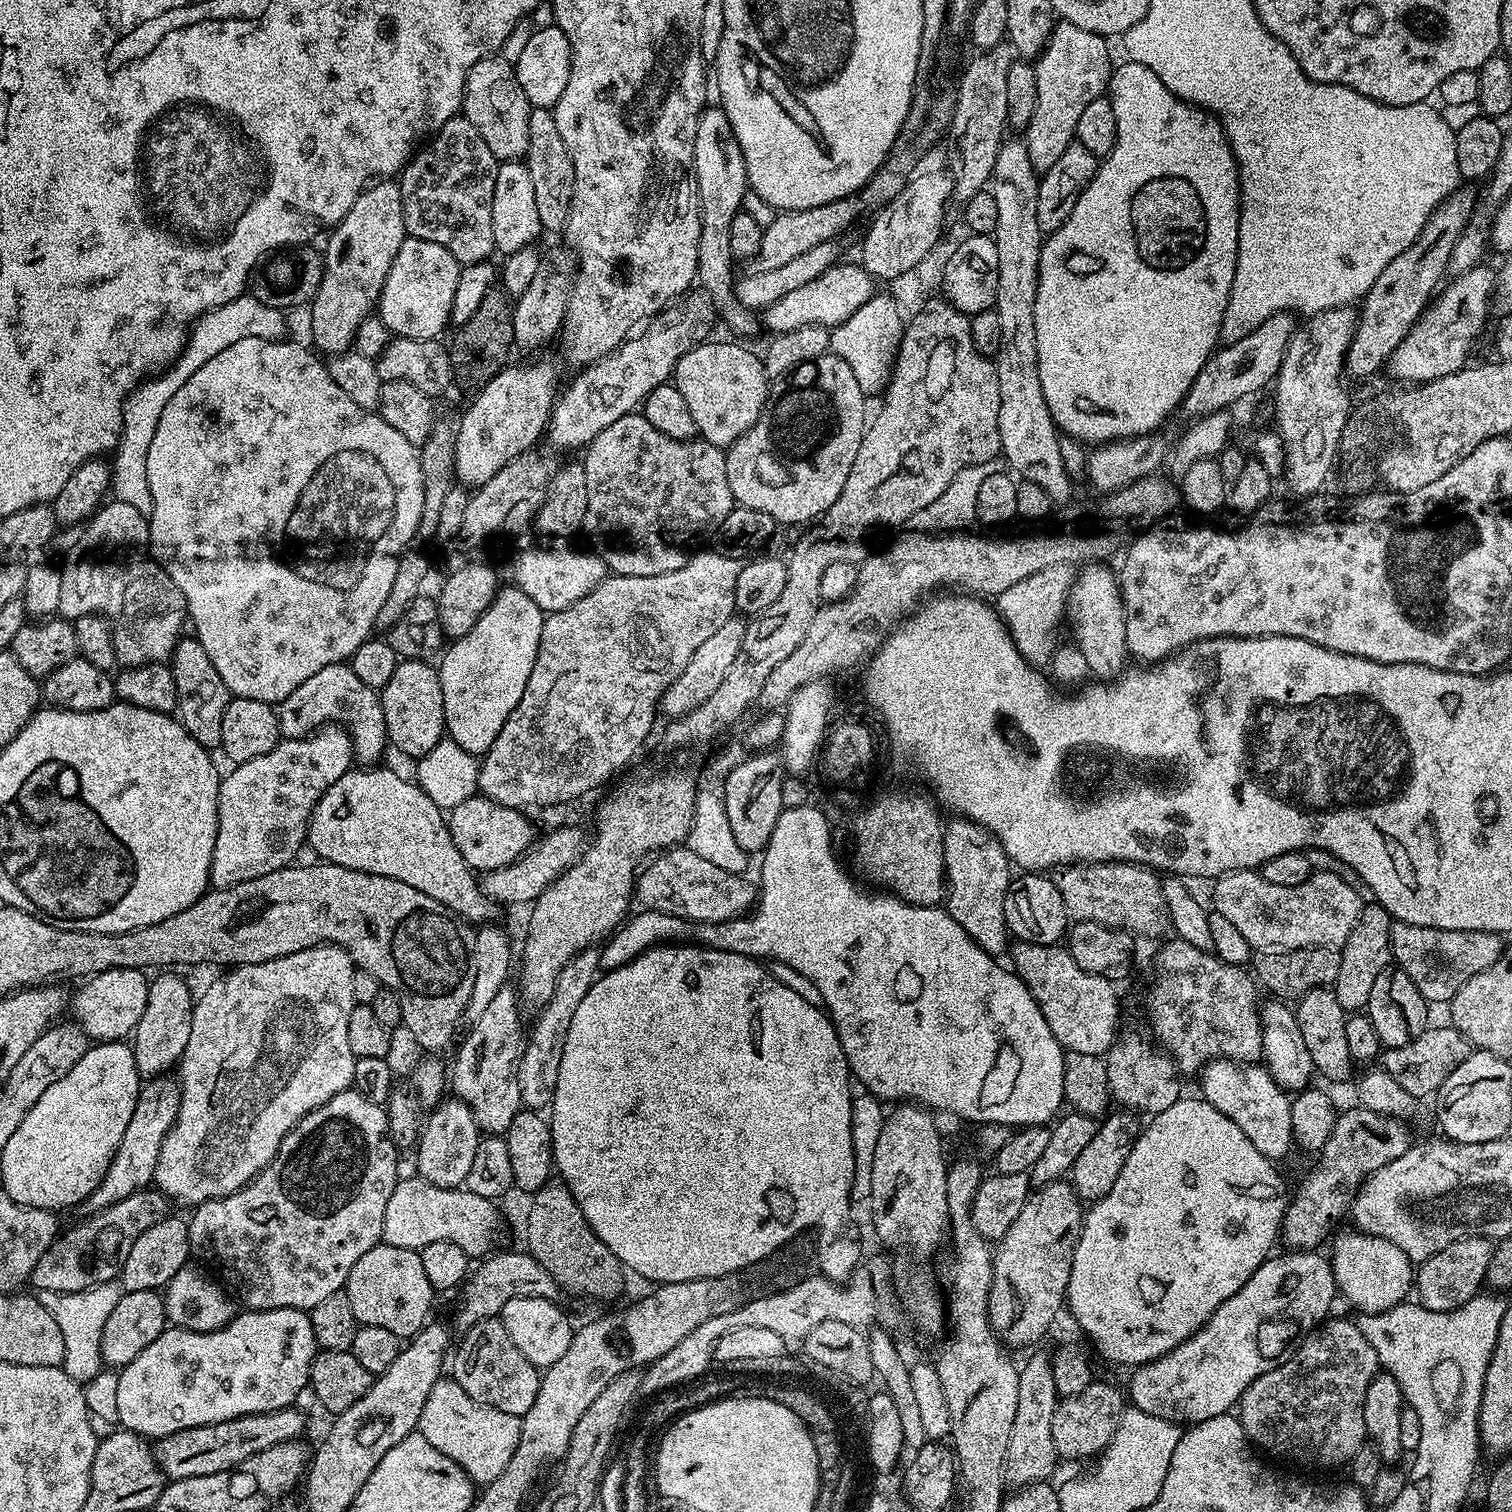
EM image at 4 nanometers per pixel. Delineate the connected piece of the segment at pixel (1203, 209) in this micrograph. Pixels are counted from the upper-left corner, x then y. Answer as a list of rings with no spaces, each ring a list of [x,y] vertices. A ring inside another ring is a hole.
[[[1124,62],[1121,68],[1119,65],[1113,71],[1110,99],[1114,106],[1114,122],[1118,122],[1114,150],[1110,150],[1110,154],[1099,161],[1096,177],[1086,186],[1074,210],[1070,210],[1070,218],[1066,218],[1060,229],[1043,241],[1040,250],[1038,294],[1034,302],[1034,330],[1038,338],[1038,378],[1042,382],[1046,406],[1061,433],[1092,446],[1155,433],[1159,429],[1156,427],[1178,408],[1178,397],[1182,398],[1190,390],[1194,378],[1198,378],[1198,374],[1221,343],[1220,327],[1238,262],[1240,172],[1236,168],[1232,147],[1224,137],[1224,128],[1219,120],[1203,108],[1179,100],[1173,92],[1166,90],[1158,74],[1154,74],[1154,70],[1131,62]],[[1168,368],[1176,368],[1176,388],[1168,384]]]

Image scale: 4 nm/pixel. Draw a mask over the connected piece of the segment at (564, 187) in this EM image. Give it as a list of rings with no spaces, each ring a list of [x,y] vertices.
[[[533,108],[530,114],[530,142],[526,163],[530,179],[534,181],[534,203],[538,206],[540,227],[545,233],[563,233],[568,225],[568,215],[574,194],[574,162],[558,134],[558,122],[554,122],[551,108]]]

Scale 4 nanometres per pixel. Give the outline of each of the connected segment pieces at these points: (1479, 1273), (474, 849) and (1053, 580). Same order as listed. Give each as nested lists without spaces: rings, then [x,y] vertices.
[[[1467,1236],[1458,1242],[1450,1242],[1450,1246],[1446,1246],[1446,1250],[1438,1250],[1438,1254],[1423,1261],[1415,1269],[1415,1299],[1426,1310],[1435,1312],[1458,1310],[1485,1287],[1493,1247],[1493,1241],[1484,1236]]]
[[[483,794],[466,798],[466,802],[451,809],[452,837],[468,867],[493,872],[517,860],[534,843],[532,824],[523,815],[525,813],[521,809],[508,808]]]
[[[1052,565],[1042,569],[1040,573],[1030,574],[1022,581],[1014,583],[999,595],[998,611],[1004,623],[1008,625],[1012,641],[1029,664],[1044,666],[1051,658],[1052,648],[1048,645],[1048,632],[1054,631],[1059,626],[1060,619],[1065,619],[1073,581],[1073,565]]]

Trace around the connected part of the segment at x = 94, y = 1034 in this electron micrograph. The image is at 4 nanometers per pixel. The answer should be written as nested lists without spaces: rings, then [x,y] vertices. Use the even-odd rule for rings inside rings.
[[[111,968],[105,972],[97,972],[85,979],[84,984],[70,996],[70,1012],[73,1012],[75,1023],[79,1024],[89,1037],[96,1042],[120,1042],[131,1037],[138,1026],[138,1018],[142,1018],[142,1010],[146,1010],[146,998],[150,980],[139,968]]]

